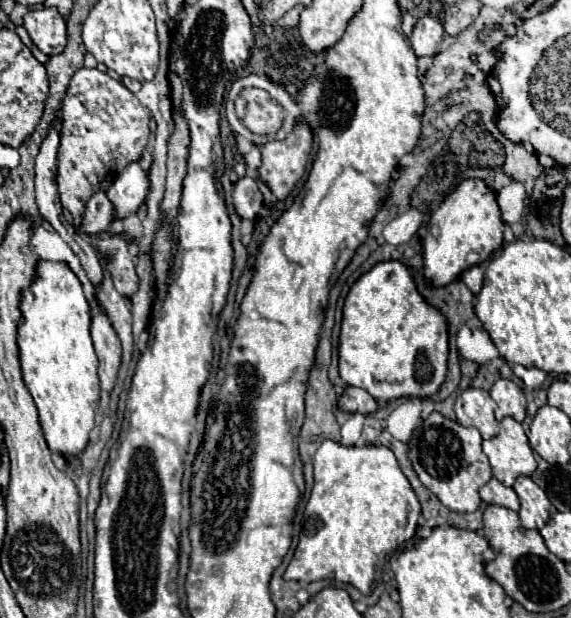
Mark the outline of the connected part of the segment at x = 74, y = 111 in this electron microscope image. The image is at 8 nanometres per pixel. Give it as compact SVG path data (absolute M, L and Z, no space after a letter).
M81 68L73 74L61 106L65 128L61 130L61 148L57 154L57 190L63 208L73 216L79 228L87 200L97 190L107 190L125 164L139 160L149 140L149 116L139 100L115 78L101 70Z

